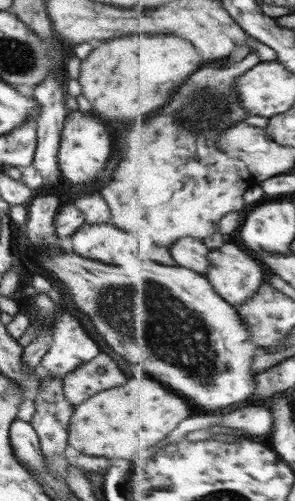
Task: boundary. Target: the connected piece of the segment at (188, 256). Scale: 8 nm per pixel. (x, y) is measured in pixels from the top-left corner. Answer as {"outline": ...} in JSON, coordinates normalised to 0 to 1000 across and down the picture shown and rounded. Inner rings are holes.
{"outline":[[[658,473],[607,477],[607,485],[593,485],[593,493],[580,493],[580,505],[607,521],[607,529],[681,547],[698,547],[708,541],[708,503],[702,489]]]}

